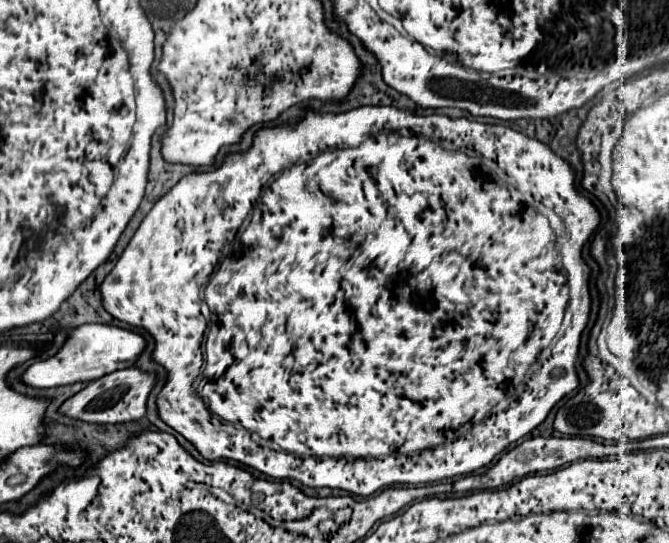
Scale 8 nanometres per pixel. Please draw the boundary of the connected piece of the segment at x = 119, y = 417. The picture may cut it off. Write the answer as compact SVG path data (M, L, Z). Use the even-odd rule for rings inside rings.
M135 367L113 371L101 379L91 381L77 395L69 397L59 407L59 413L65 417L71 417L71 419L79 419L79 421L87 421L87 423L101 423L101 425L135 421L145 415L145 407L147 407L145 403L147 403L147 397L151 393L153 385L155 385L155 375L143 373Z

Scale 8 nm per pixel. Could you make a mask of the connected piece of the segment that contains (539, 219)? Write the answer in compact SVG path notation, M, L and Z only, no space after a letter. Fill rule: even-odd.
M363 105L345 113L319 113L309 109L299 123L293 123L293 125L283 123L279 127L261 127L253 135L253 147L243 153L227 153L221 167L213 171L205 171L205 173L183 175L153 205L153 209L141 221L139 229L135 231L123 255L119 257L117 265L105 277L101 285L101 297L103 297L105 311L111 313L115 319L129 323L133 327L141 327L153 335L155 349L151 353L151 359L157 365L163 365L167 371L167 383L163 385L157 397L159 417L177 433L181 433L189 443L193 443L195 449L207 461L237 461L273 479L295 479L303 483L305 487L315 487L315 489L339 487L349 493L367 497L395 483L419 485L419 483L433 483L433 481L451 479L457 475L469 475L479 471L481 467L489 465L499 453L503 453L511 443L519 441L521 437L529 435L537 425L541 425L551 413L551 409L579 385L579 377L575 373L575 361L579 355L581 331L585 329L589 321L591 310L591 296L588 288L590 269L583 261L581 251L600 221L601 215L597 207L585 195L577 191L575 169L571 167L571 163L559 157L557 153L553 153L549 145L541 143L539 139L527 137L511 127L477 123L465 117L451 119L451 117L435 113L417 115L412 111L395 109L387 105ZM483 157L495 159L503 171L515 177L515 187L509 187L505 181L497 181L497 173L493 173L491 167L487 167L489 163L483 163ZM269 159L295 159L297 163L285 169L269 187L263 189L263 185L269 179ZM542 203L553 207L555 213L563 217L565 227L562 231L551 229L547 217L539 215L535 207L527 207L535 204L541 205L540 209L548 208ZM249 213L251 213L249 225L237 235L243 249L231 251L229 255L223 255L219 259L219 251L223 249L227 239L235 237L237 229L241 227L243 219ZM201 285L205 285L205 301L211 309L211 329L209 329L207 347L205 347L205 371L197 387L203 399L191 387L199 367L203 365L203 361L199 361L199 357L203 355L199 345L203 341L203 331L205 331L205 317L201 315L201 301L199 301ZM181 339L195 339L191 347L195 351L195 359L193 359L195 365L191 369L183 367ZM547 345L552 346L553 355L545 361L539 361L539 349L543 351L549 347ZM211 413L223 421L213 421ZM325 457L331 461L315 463L315 459L325 459Z

